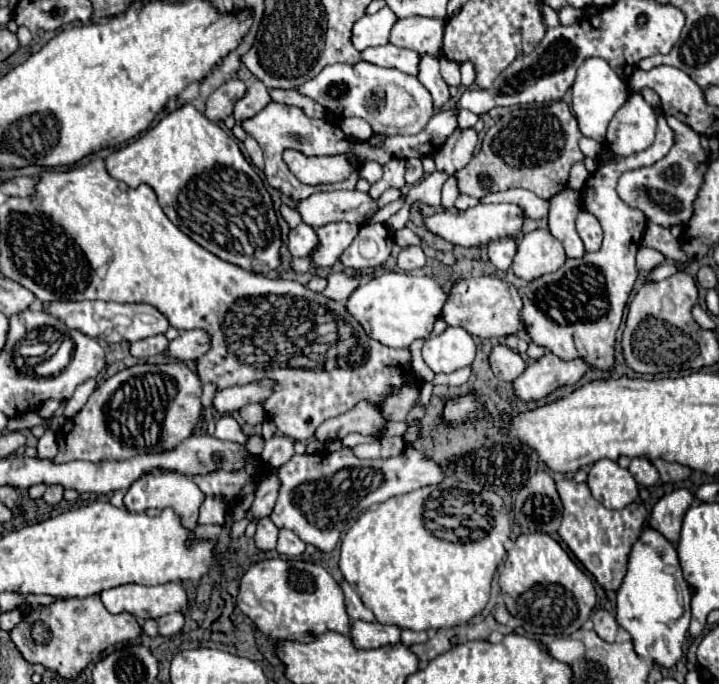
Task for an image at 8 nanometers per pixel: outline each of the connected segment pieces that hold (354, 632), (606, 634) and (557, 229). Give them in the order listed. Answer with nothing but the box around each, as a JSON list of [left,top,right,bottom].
[[351,621,401,649],[591,609,619,641],[549,187,585,259]]

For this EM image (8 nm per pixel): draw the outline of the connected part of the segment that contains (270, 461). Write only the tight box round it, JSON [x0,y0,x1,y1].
[261,435,293,467]

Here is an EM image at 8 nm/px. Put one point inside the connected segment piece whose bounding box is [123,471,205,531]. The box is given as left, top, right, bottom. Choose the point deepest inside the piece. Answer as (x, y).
(151, 491)

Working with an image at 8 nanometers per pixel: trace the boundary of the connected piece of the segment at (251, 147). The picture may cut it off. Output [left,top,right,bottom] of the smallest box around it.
[243,137,264,170]

